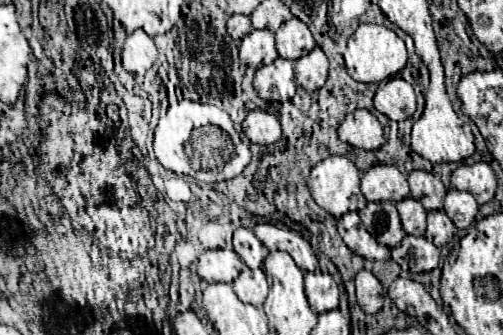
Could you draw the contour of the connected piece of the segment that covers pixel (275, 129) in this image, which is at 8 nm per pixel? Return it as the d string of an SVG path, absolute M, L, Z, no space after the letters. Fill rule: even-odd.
M250 111L242 121L242 129L250 143L270 145L280 139L280 123L266 111Z

